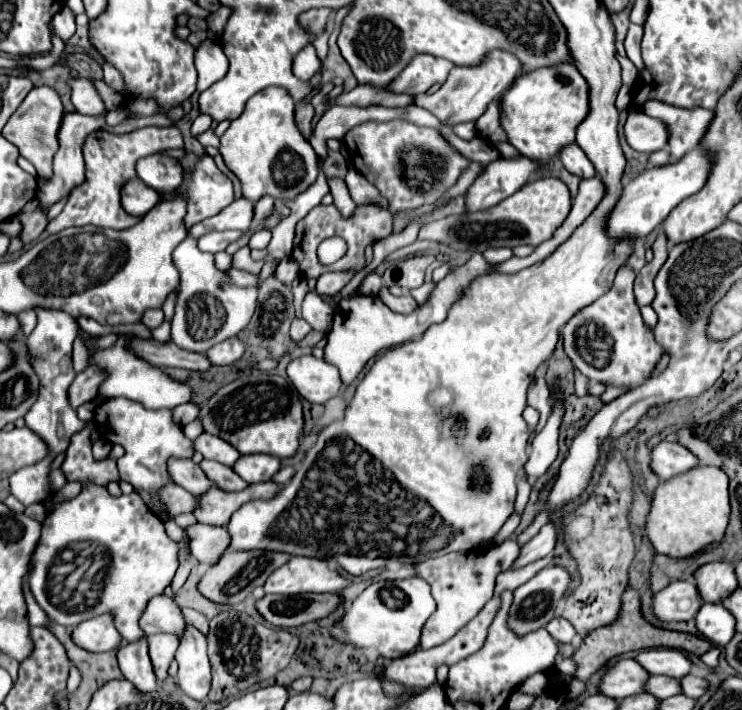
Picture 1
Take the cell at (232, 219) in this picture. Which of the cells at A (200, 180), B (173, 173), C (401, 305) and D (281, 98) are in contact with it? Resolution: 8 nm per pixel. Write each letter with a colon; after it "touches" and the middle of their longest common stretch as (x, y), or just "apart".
A: touches (212, 215)
B: apart
C: apart
D: touches (247, 198)

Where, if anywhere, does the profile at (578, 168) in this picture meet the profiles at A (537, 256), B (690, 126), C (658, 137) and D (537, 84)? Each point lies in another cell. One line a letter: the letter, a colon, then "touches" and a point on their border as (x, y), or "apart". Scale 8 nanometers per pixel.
A: touches (588, 177)
B: apart
C: apart
D: touches (563, 147)

